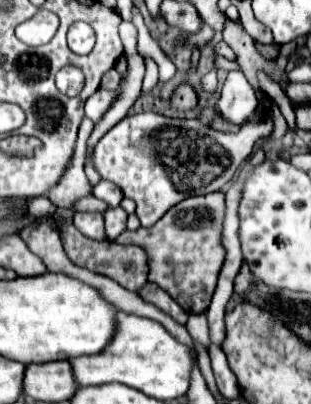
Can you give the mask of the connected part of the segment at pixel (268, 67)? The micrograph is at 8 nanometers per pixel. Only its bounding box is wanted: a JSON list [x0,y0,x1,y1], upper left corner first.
[223,20,285,90]

